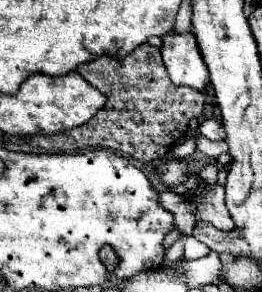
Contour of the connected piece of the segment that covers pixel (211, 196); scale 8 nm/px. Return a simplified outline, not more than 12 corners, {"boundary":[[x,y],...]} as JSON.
{"boundary":[[214,183],[192,199],[196,221],[222,231],[234,227],[224,185]]}

